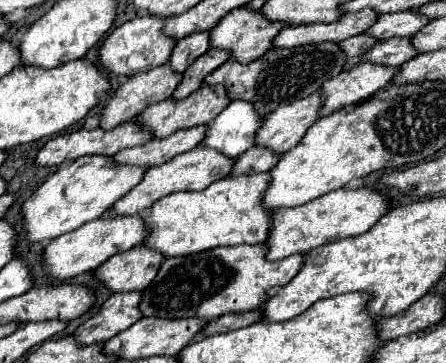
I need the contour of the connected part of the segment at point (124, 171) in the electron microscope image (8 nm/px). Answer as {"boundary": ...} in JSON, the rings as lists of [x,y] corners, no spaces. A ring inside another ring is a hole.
{"boundary":[[[84,155],[64,163],[38,191],[22,205],[24,229],[28,241],[52,241],[62,233],[74,231],[80,225],[100,219],[120,197],[138,185],[148,167],[118,165],[106,155]]]}

